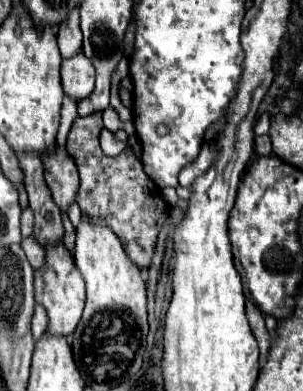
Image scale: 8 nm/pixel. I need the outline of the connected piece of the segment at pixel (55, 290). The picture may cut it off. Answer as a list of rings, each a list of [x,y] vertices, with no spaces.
[[[63,243],[51,245],[45,255],[45,265],[35,271],[35,299],[47,309],[49,315],[49,331],[53,335],[69,335],[81,319],[81,311],[85,305],[85,281],[75,269],[73,255],[67,251]]]

